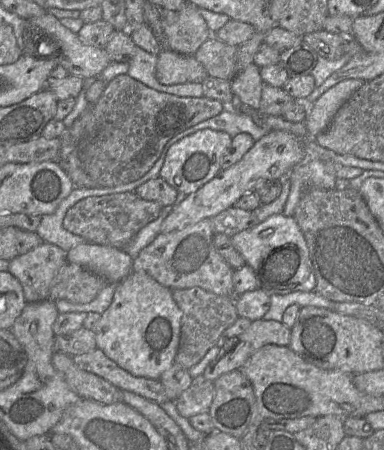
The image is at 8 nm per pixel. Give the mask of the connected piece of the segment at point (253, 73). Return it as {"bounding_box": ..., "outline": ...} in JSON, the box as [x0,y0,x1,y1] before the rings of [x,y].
{"bounding_box":[231,62,263,109],"outline":[[[252,62],[234,77],[231,86],[233,94],[242,103],[259,109],[263,86],[259,66]]]}

